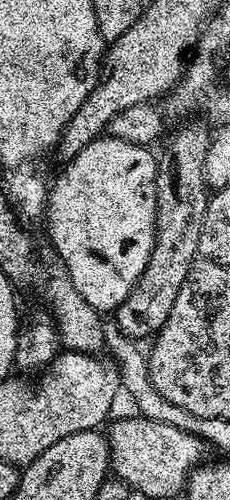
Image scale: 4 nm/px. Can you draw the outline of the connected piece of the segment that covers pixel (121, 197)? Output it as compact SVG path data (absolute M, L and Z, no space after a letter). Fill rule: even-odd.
M102 135L96 137L91 143L87 143L87 147L83 147L83 151L79 151L79 155L75 155L75 159L64 162L65 170L54 181L52 178L49 185L43 222L45 221L46 227L49 228L49 241L53 244L54 251L57 252L54 253L56 260L65 264L65 270L71 275L71 283L75 283L75 291L79 291L79 295L83 295L83 299L87 299L90 307L102 315L112 314L127 299L127 295L131 295L135 283L141 278L147 267L147 259L151 259L155 231L157 230L157 157L149 152L150 150L144 145L127 143L118 137Z

